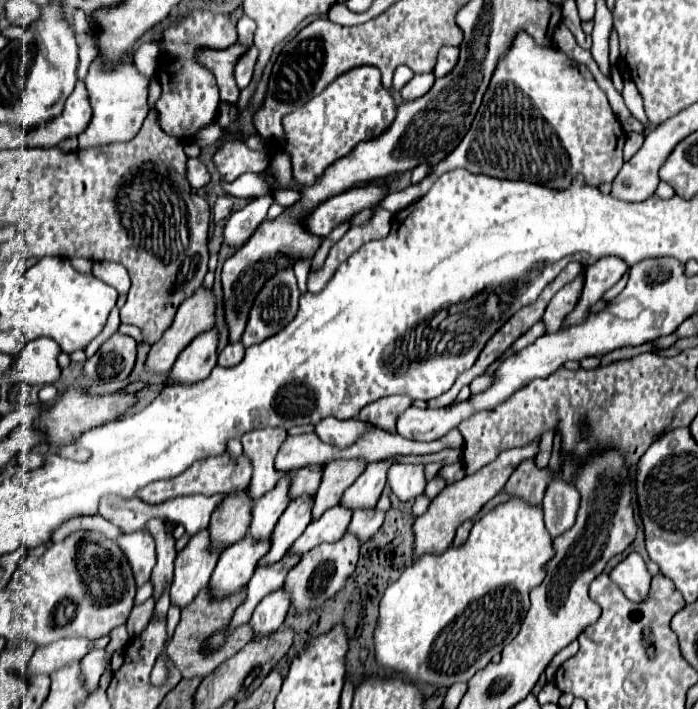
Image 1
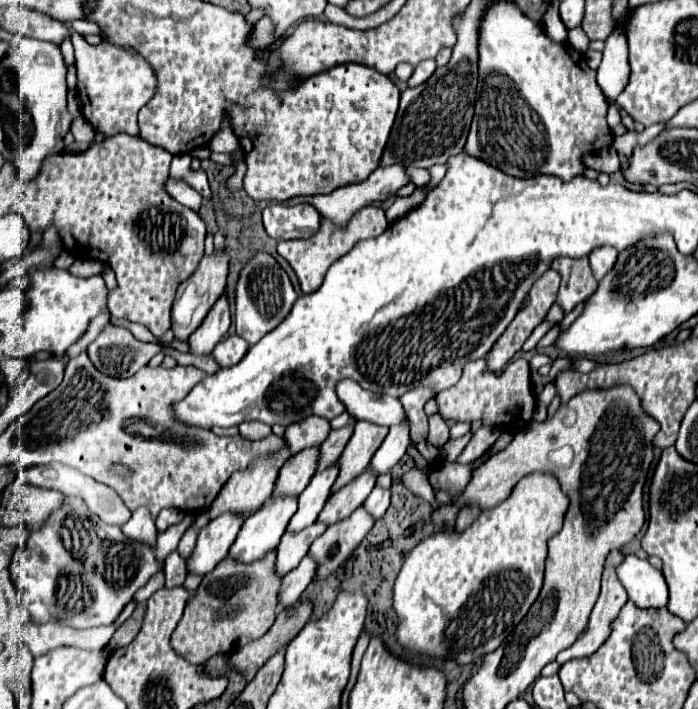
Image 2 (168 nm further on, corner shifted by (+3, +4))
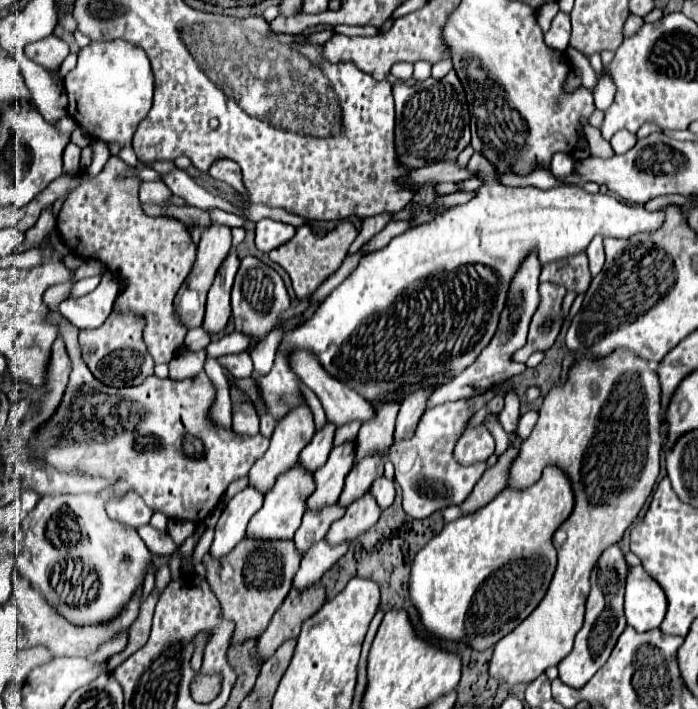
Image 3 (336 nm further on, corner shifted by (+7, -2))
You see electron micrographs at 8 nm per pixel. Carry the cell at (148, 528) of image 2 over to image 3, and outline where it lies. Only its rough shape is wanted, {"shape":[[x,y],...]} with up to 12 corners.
{"shape":[[130,490],[110,496],[106,512],[130,528],[148,524],[152,510]]}

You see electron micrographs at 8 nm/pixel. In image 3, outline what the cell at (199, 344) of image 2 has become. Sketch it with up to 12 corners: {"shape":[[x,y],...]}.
{"shape":[[236,252],[220,266],[206,302],[202,328],[224,330],[230,318],[230,288],[240,266]]}

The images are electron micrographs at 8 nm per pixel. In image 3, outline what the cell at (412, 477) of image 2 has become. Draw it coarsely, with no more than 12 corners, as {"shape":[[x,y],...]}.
{"shape":[[558,466],[414,558],[428,632],[486,650],[526,620],[572,514]]}

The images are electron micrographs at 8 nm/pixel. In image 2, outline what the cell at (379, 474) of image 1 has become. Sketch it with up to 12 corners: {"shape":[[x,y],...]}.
{"shape":[[392,426],[368,468],[376,476],[406,454],[410,430]]}

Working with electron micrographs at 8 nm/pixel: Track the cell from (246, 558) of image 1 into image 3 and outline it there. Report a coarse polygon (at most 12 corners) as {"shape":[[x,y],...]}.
{"shape":[[300,462],[278,476],[246,536],[292,538],[314,492]]}

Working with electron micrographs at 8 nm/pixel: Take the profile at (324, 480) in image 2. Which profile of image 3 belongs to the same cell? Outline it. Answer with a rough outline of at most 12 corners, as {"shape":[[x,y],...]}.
{"shape":[[354,442],[334,446],[314,472],[308,508],[336,504],[354,466]]}

